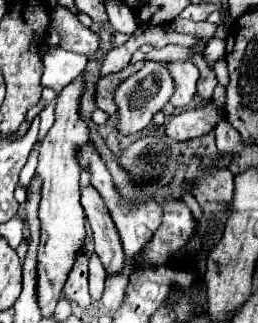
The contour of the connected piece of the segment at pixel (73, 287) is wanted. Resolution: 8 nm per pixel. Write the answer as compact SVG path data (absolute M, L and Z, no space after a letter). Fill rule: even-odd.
M79 255L73 271L69 273L69 279L63 287L63 297L77 303L79 307L89 307L91 297L87 291L87 257Z

